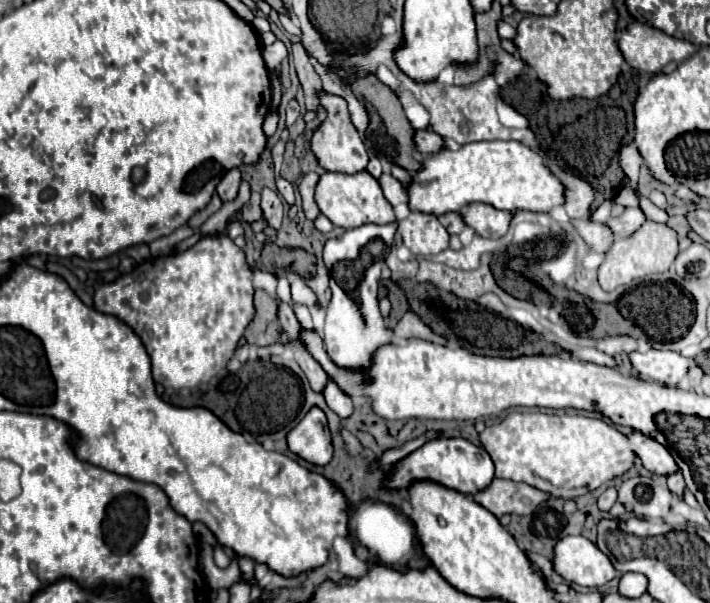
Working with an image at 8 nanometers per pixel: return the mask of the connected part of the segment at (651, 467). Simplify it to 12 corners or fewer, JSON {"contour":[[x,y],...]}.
{"contour":[[629,434],[637,458],[649,472],[663,476],[679,466],[655,438]]}

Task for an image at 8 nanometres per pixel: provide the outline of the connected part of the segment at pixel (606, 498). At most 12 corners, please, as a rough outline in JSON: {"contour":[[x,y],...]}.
{"contour":[[607,488],[599,496],[597,504],[601,510],[609,508],[617,500],[617,488]]}

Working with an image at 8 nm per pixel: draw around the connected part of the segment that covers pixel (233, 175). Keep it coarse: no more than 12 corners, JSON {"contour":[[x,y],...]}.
{"contour":[[229,170],[217,186],[223,202],[237,196],[239,170]]}

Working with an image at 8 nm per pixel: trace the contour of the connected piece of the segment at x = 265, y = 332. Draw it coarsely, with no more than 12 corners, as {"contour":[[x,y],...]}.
{"contour":[[255,292],[255,318],[245,330],[249,344],[281,342],[279,302]]}

